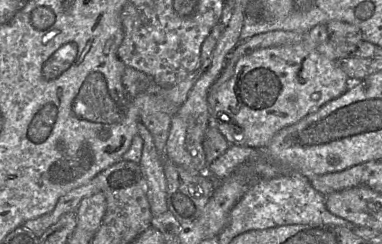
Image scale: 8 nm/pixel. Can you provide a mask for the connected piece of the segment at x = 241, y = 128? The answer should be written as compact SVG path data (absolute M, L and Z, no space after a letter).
M316 25L296 44L275 46L253 51L238 59L232 76L218 90L210 89L210 127L216 127L230 145L264 149L283 128L299 122L332 99L341 96L350 86L347 74L337 64L318 51L318 46L329 41L326 25Z

